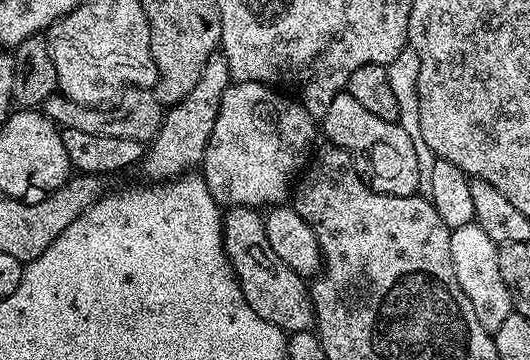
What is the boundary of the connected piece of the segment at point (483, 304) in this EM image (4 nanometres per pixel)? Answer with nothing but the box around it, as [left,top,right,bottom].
[449,222,513,334]

